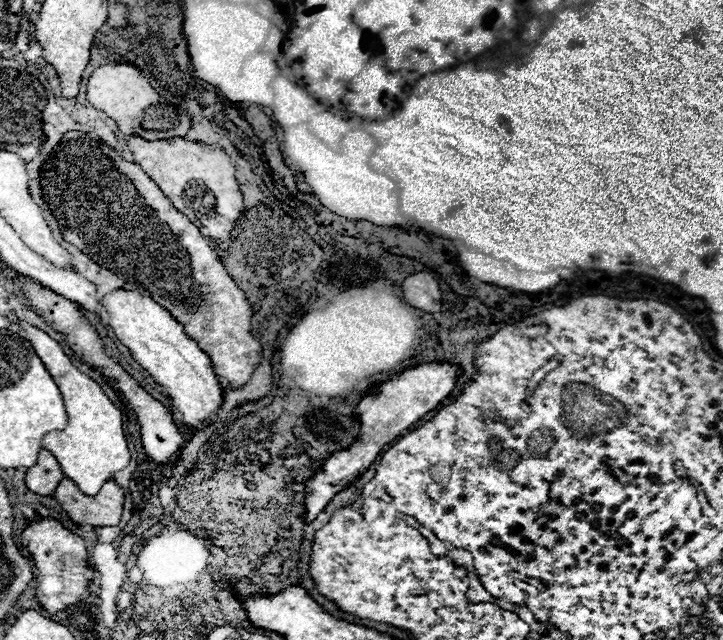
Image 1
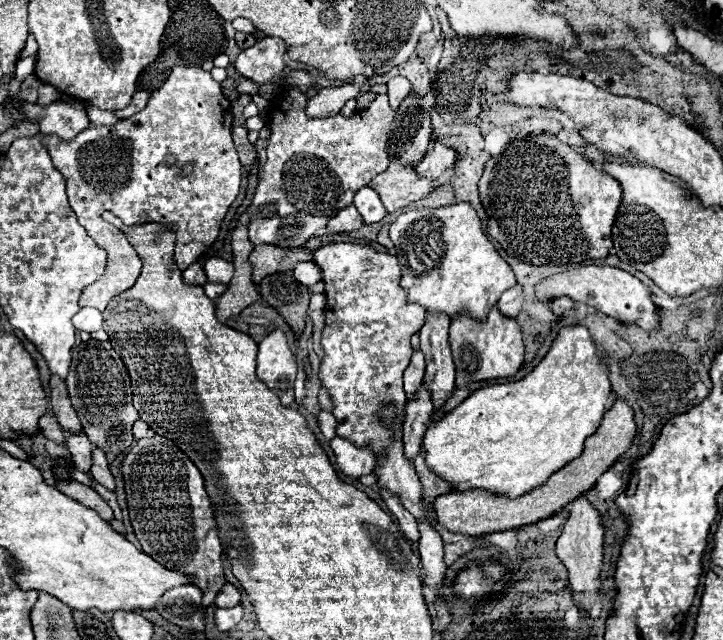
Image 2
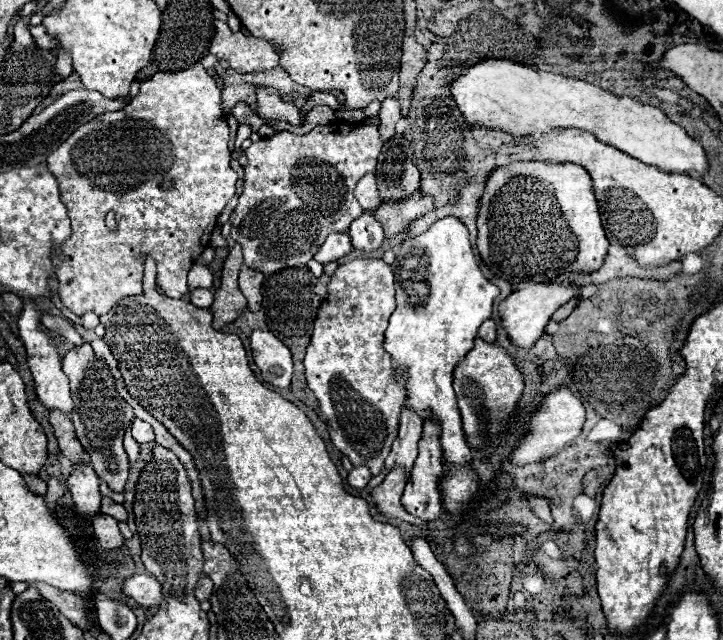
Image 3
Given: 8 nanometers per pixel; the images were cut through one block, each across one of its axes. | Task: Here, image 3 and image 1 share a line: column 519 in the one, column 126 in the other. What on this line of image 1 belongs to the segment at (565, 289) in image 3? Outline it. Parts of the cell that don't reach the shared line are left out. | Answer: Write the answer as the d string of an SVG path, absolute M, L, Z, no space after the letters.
M114 290L110 294L106 294L102 298L102 306L106 308L108 316L110 316L110 326L114 330L114 334L118 336L118 340L130 350L132 358L144 366L152 376L154 380L166 390L166 394L170 396L172 400L172 406L174 410L178 412L178 418L184 426L188 428L200 428L210 414L216 414L222 406L222 400L224 400L224 392L222 392L222 386L218 382L218 376L214 374L214 366L210 362L210 358L206 356L206 352L200 350L200 346L196 344L196 340L192 340L186 332L184 332L184 326L160 304L156 304L152 298L148 296L142 296L138 294L136 290Z

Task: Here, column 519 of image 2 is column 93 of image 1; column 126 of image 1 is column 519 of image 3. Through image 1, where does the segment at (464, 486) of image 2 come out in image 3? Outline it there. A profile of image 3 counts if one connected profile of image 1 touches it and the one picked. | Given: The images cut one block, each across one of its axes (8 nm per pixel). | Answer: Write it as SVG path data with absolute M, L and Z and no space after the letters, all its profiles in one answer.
M560 388L554 390L546 396L544 404L530 414L528 420L528 432L526 436L520 440L520 446L514 450L510 462L524 466L524 464L532 464L532 462L544 462L546 458L558 454L560 450L564 450L580 432L582 432L582 424L586 420L586 412L582 402L572 396L572 392L568 388Z

